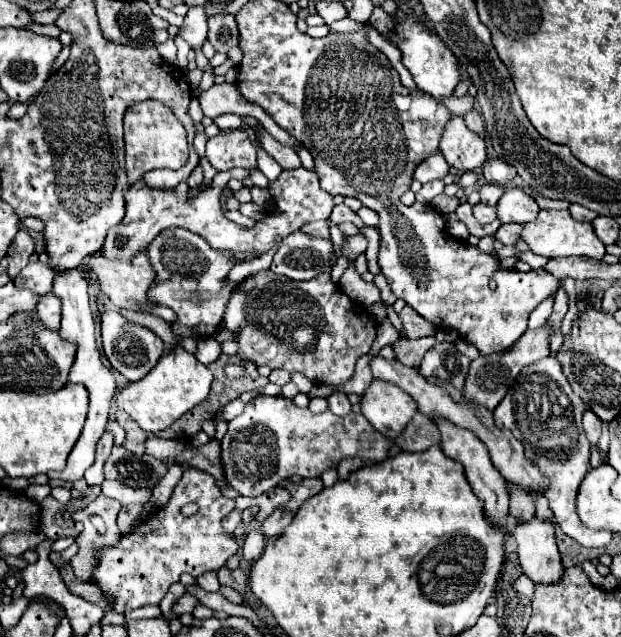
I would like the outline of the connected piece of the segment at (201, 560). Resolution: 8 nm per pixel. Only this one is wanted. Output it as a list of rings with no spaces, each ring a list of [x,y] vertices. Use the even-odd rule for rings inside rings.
[[[184,466],[182,480],[176,484],[174,494],[166,508],[158,508],[154,516],[136,526],[134,532],[122,536],[122,540],[108,548],[100,550],[98,564],[94,568],[94,584],[104,592],[116,598],[116,612],[130,612],[146,604],[160,604],[172,582],[178,582],[180,574],[188,572],[200,576],[208,570],[220,570],[230,556],[240,550],[240,544],[234,534],[222,528],[222,520],[228,512],[234,510],[234,500],[222,496],[216,480],[196,468]],[[196,502],[198,512],[188,516],[180,514],[180,506]]]

